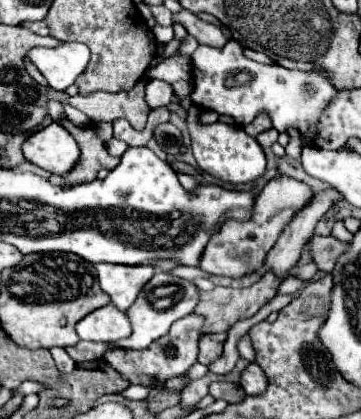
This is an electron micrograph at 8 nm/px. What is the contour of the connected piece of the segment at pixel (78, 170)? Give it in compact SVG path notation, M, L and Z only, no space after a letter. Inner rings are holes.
M62 120L60 126L64 126L78 142L80 146L80 160L78 164L64 176L50 176L52 184L82 184L88 180L94 180L98 170L114 170L120 164L120 158L114 158L108 154L106 144L100 140L100 136L94 130L94 124L88 126L74 126L70 120Z

